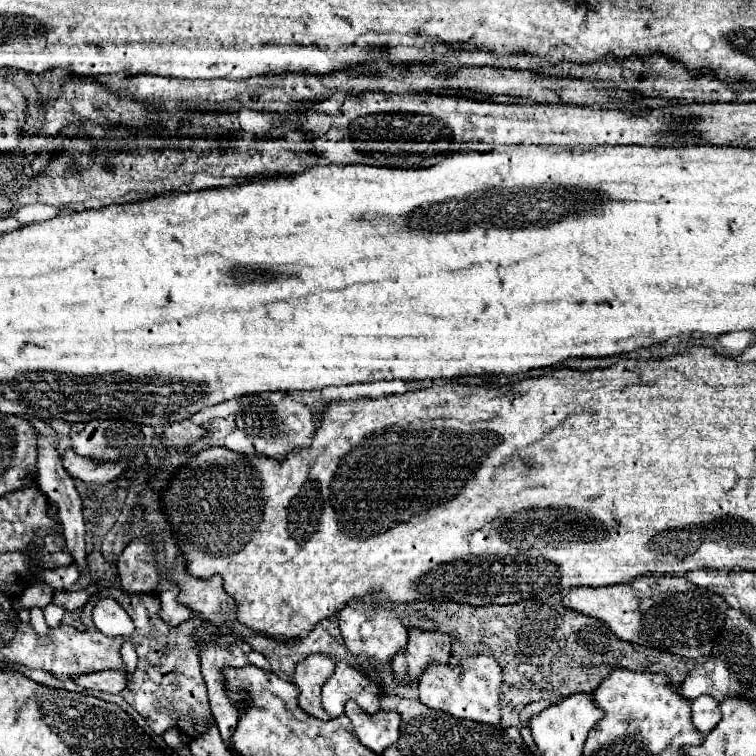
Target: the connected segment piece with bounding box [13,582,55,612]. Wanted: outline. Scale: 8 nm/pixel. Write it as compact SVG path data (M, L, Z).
M35 582L35 586L27 586L27 592L21 594L21 598L13 600L13 608L19 612L21 608L33 608L33 606L39 606L39 608L45 608L51 598L53 598L53 588L47 586L45 582Z

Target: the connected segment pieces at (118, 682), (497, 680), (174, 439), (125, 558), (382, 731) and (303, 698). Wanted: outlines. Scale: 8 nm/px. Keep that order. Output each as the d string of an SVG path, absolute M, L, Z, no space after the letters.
M119 670L81 674L81 676L75 676L73 682L87 690L101 690L101 692L111 692L111 694L119 694L127 686L125 672L119 672Z
M471 656L455 666L429 666L419 678L419 700L435 710L443 710L455 718L497 724L501 718L499 696L503 686L503 674L495 658L489 656Z
M183 420L183 422L171 424L163 432L163 436L165 436L167 446L183 448L183 446L189 446L189 444L197 442L201 436L205 436L205 430L201 426L195 426L191 420Z
M135 540L125 546L119 556L117 570L121 578L121 588L127 594L153 592L159 582L153 550L143 540Z
M347 702L345 714L351 720L359 742L375 754L383 754L399 740L401 718L397 712L365 714L355 706L355 702Z
M311 654L295 668L293 684L301 690L297 696L299 708L310 716L327 721L329 714L321 708L321 686L333 674L335 662L321 654Z

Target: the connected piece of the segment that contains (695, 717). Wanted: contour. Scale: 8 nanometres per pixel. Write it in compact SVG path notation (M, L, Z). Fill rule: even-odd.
M699 696L691 700L691 720L699 732L709 734L717 726L719 716L719 704L711 696Z

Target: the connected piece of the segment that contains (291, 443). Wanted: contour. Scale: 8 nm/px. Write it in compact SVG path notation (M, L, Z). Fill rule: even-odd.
M245 394L237 402L241 406L241 410L235 416L237 428L247 434L247 438L253 442L257 452L265 456L275 456L277 460L281 460L285 458L287 452L291 452L291 448L307 446L311 442L311 436L315 432L315 422L313 422L311 410L305 404L299 404L287 396L271 404L261 394Z

